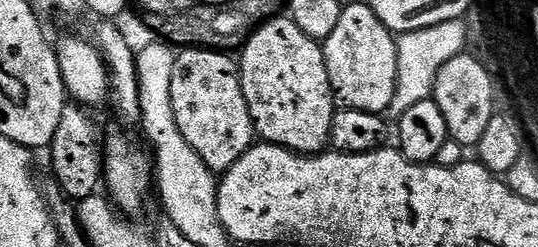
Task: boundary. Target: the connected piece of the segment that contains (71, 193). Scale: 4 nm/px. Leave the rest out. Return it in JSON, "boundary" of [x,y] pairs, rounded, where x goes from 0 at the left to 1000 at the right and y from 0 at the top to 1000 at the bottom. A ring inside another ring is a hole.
{"boundary":[[[126,417],[112,466],[112,498],[89,591],[93,668],[108,729],[106,761],[138,822],[180,785],[193,733],[193,555],[191,543],[182,543],[180,498],[160,457],[165,453],[154,429]]]}

